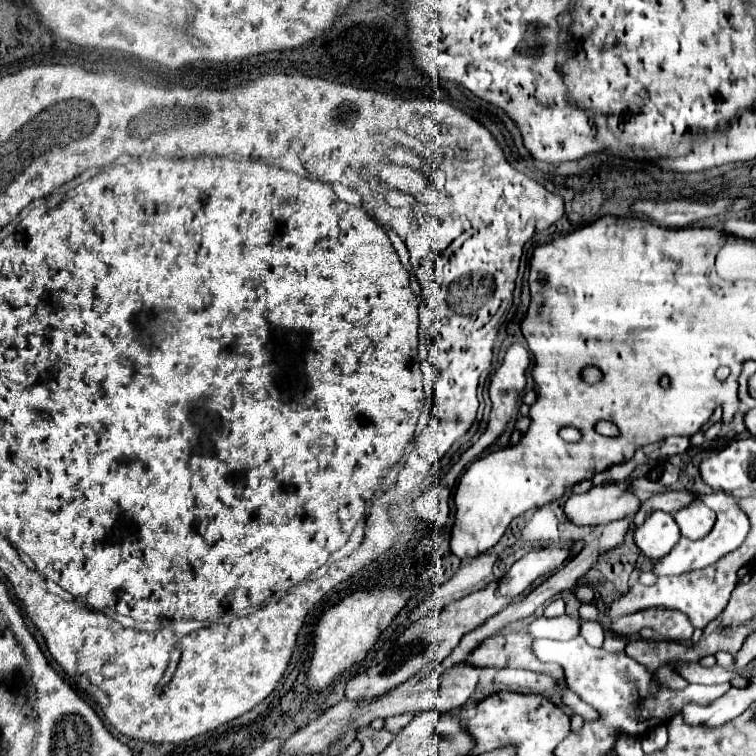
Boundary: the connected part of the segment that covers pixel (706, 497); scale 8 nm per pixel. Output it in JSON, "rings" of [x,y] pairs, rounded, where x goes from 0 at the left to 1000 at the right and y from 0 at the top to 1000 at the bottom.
{"rings":[[[955,649],[943,651],[940,653],[929,653],[921,651],[922,660],[930,663],[935,671],[946,673],[948,676],[948,692],[943,697],[943,702],[933,710],[933,713],[925,713],[925,716],[914,716],[909,710],[901,710],[901,716],[893,721],[893,726],[877,737],[872,745],[864,747],[864,755],[877,763],[877,761],[901,761],[901,758],[909,758],[909,755],[917,755],[917,753],[925,753],[925,750],[935,750],[940,745],[946,745],[948,739],[954,739],[956,734],[972,729],[988,710],[991,700],[993,700],[993,692],[991,692],[991,684],[985,681],[985,676],[978,671],[975,660],[970,660],[967,655],[956,652]]]}

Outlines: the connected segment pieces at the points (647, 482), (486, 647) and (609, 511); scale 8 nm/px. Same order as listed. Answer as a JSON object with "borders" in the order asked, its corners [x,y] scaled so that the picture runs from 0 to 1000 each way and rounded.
{"borders":[[[[843,631],[843,634],[837,634],[832,642],[835,642],[845,655],[851,655],[851,657],[856,657],[856,655],[861,655],[861,652],[874,652],[880,649],[880,644],[874,644],[870,636],[862,636],[856,631]]],[[[676,835],[668,840],[652,840],[642,845],[620,869],[618,880],[634,885],[700,885],[708,890],[721,890],[734,898],[745,898],[745,882],[716,877],[702,866],[705,845],[689,835]]],[[[803,639],[784,642],[776,652],[755,655],[747,665],[747,679],[766,694],[803,694],[808,689],[840,681],[851,660],[824,642]]]]}

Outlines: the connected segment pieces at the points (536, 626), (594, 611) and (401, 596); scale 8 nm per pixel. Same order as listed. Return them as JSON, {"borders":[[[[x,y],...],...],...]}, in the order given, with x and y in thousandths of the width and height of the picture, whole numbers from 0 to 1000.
{"borders":[[[[742,813],[734,819],[721,819],[710,816],[708,821],[700,824],[697,837],[702,843],[724,843],[724,845],[737,845],[737,848],[750,848],[766,840],[766,819]]],[[[771,798],[766,806],[766,813],[769,819],[776,819],[776,821],[795,821],[795,806],[787,798]]],[[[491,779],[472,782],[456,790],[443,803],[433,806],[419,824],[414,843],[414,866],[406,888],[406,909],[411,917],[430,914],[443,896],[454,888],[464,885],[470,877],[478,877],[485,864],[493,858],[504,837],[517,827],[520,816],[536,803],[541,792],[541,782],[536,779]]]]}

